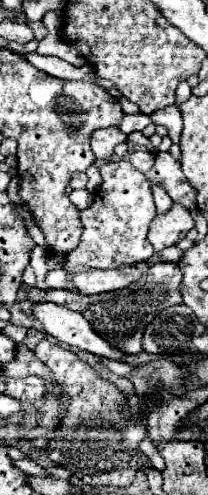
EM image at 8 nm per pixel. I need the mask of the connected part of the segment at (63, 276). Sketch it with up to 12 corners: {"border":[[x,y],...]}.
{"border":[[61,269],[48,272],[50,288],[64,289],[69,276]]}

